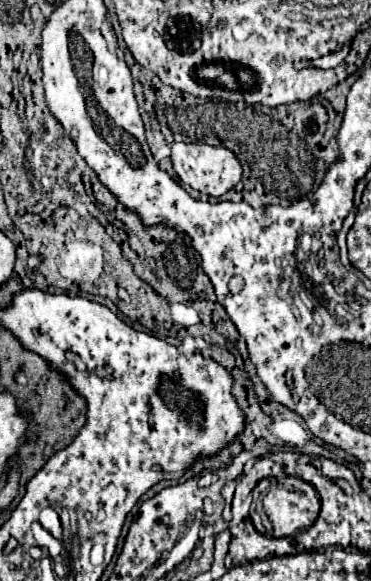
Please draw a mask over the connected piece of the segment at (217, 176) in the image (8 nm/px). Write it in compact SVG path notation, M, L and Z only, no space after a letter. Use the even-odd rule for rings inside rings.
M174 142L172 144L172 164L174 164L178 178L184 184L212 198L220 198L222 194L230 192L242 180L242 164L238 156L224 146L210 146L204 142L192 142L192 144Z

